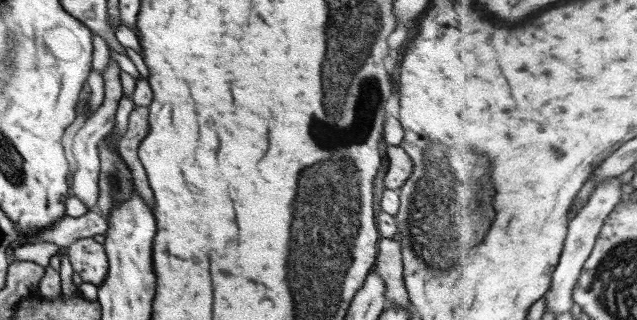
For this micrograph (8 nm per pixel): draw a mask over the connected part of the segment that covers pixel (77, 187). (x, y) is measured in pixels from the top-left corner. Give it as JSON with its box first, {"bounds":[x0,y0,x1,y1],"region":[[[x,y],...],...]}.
{"bounds":[69,61,122,211],"region":[[[108,61],[108,66],[102,71],[102,80],[104,85],[103,102],[91,114],[87,114],[84,125],[77,129],[72,138],[71,153],[75,159],[75,171],[69,175],[71,182],[71,193],[81,202],[83,202],[89,211],[94,210],[99,195],[98,192],[98,173],[100,161],[98,158],[98,144],[104,139],[104,136],[114,127],[114,113],[117,109],[119,99],[122,97],[122,87],[119,79],[120,69],[116,62]]]}

